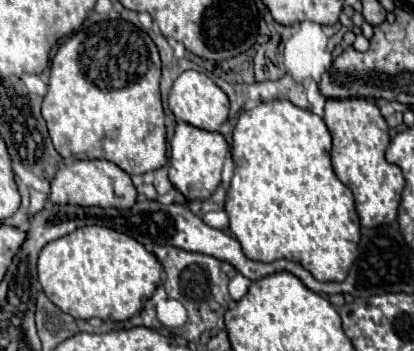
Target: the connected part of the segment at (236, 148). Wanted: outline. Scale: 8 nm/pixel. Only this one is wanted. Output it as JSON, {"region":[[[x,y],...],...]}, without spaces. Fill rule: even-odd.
{"region":[[[290,101],[260,103],[238,117],[232,141],[234,177],[228,189],[226,211],[230,217],[230,231],[240,241],[248,259],[264,263],[290,259],[306,267],[318,281],[346,279],[358,253],[360,219],[352,191],[334,175],[330,147],[332,135],[324,119]]]}

